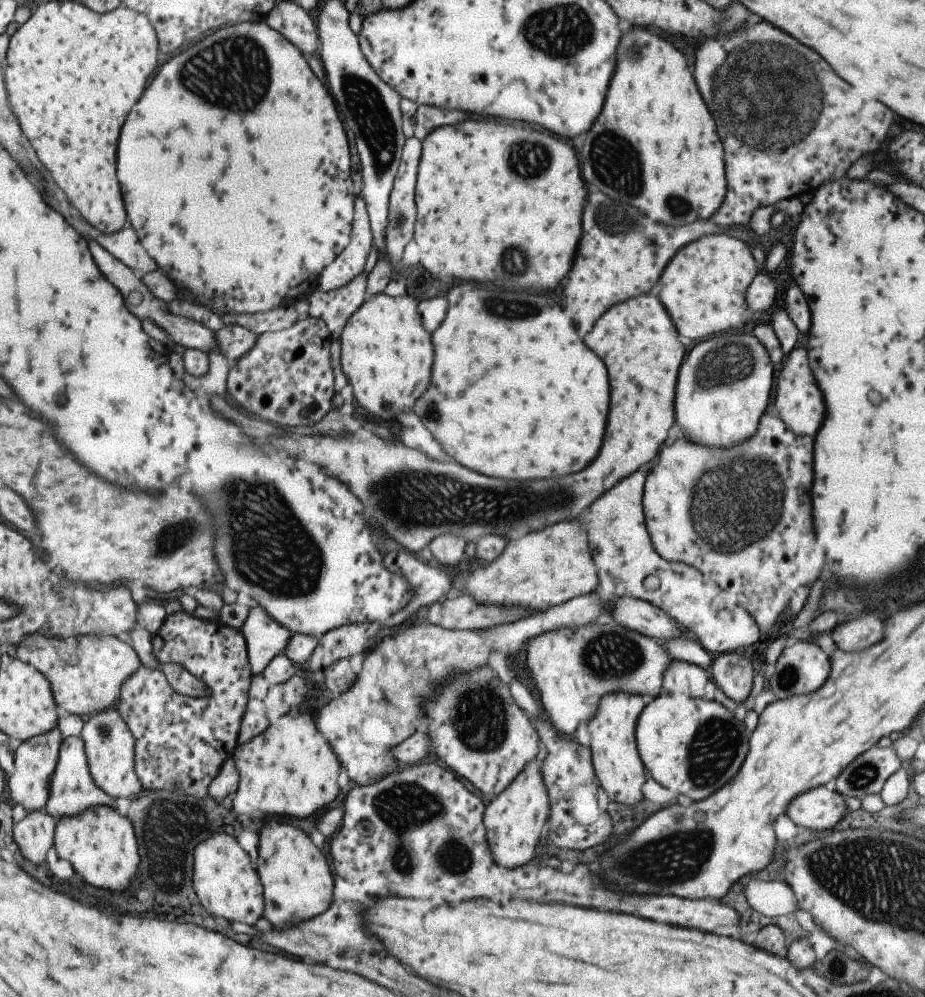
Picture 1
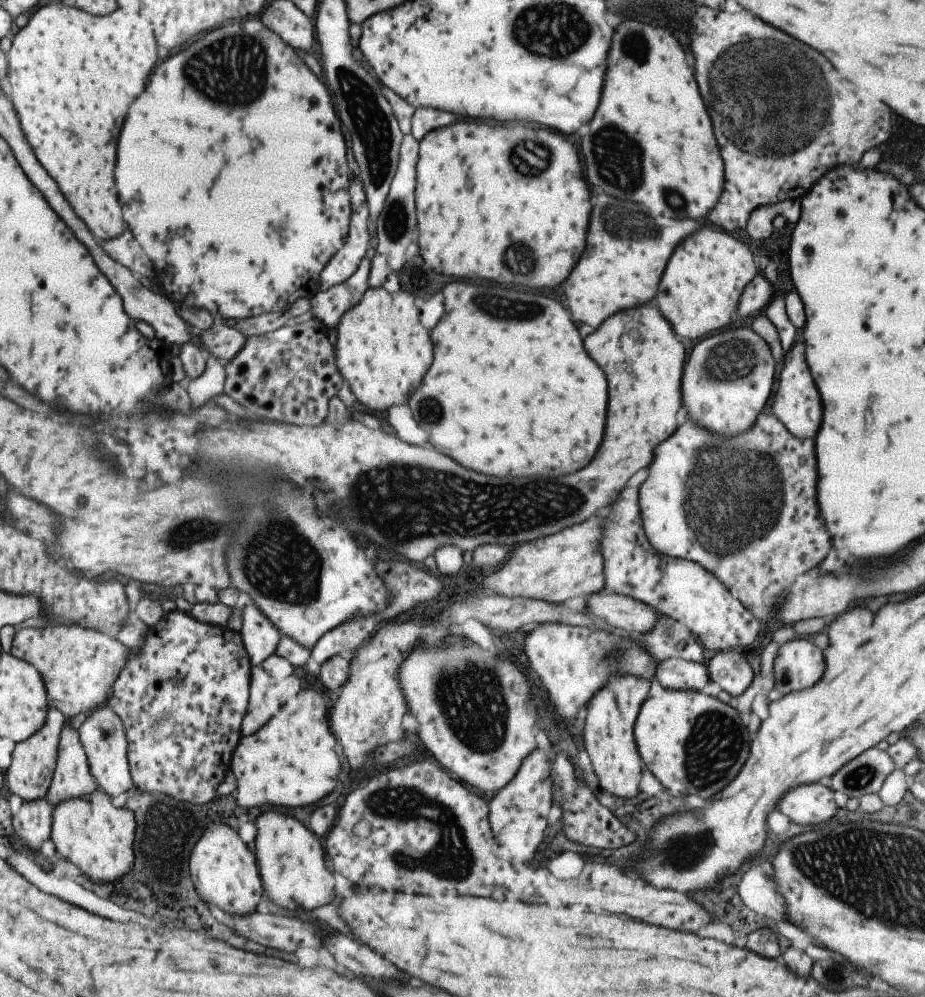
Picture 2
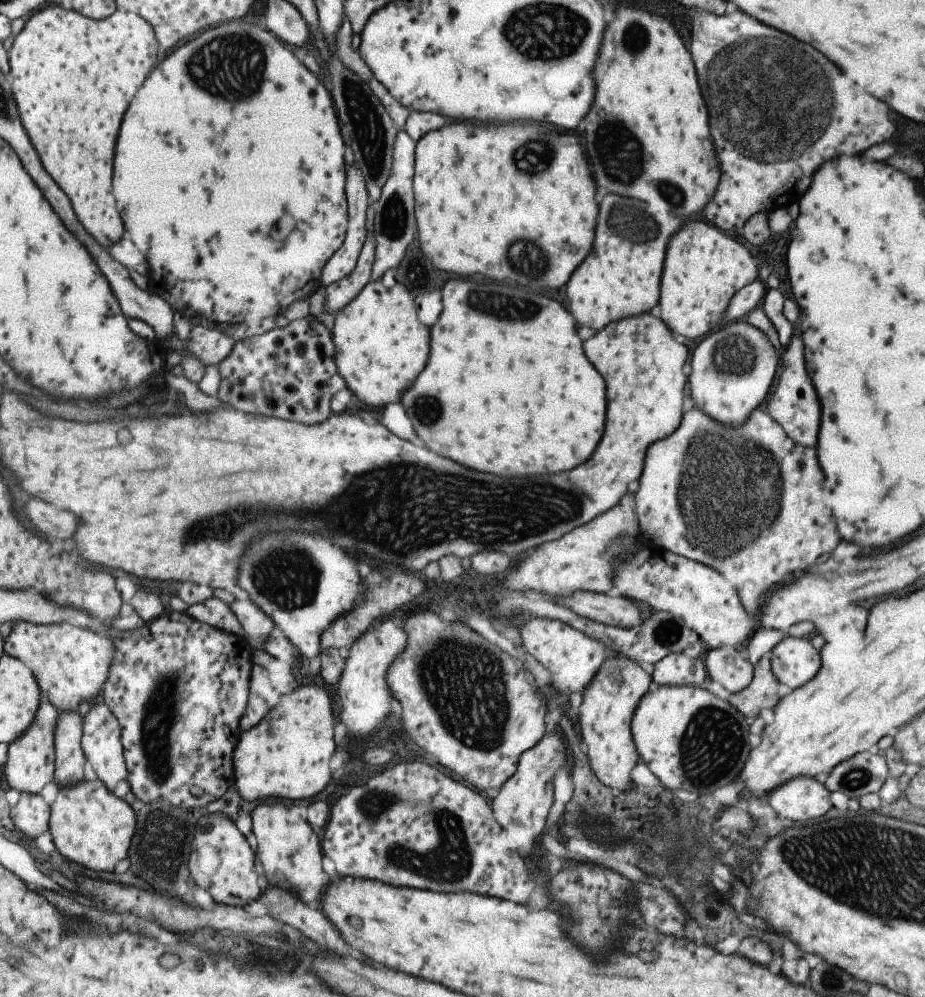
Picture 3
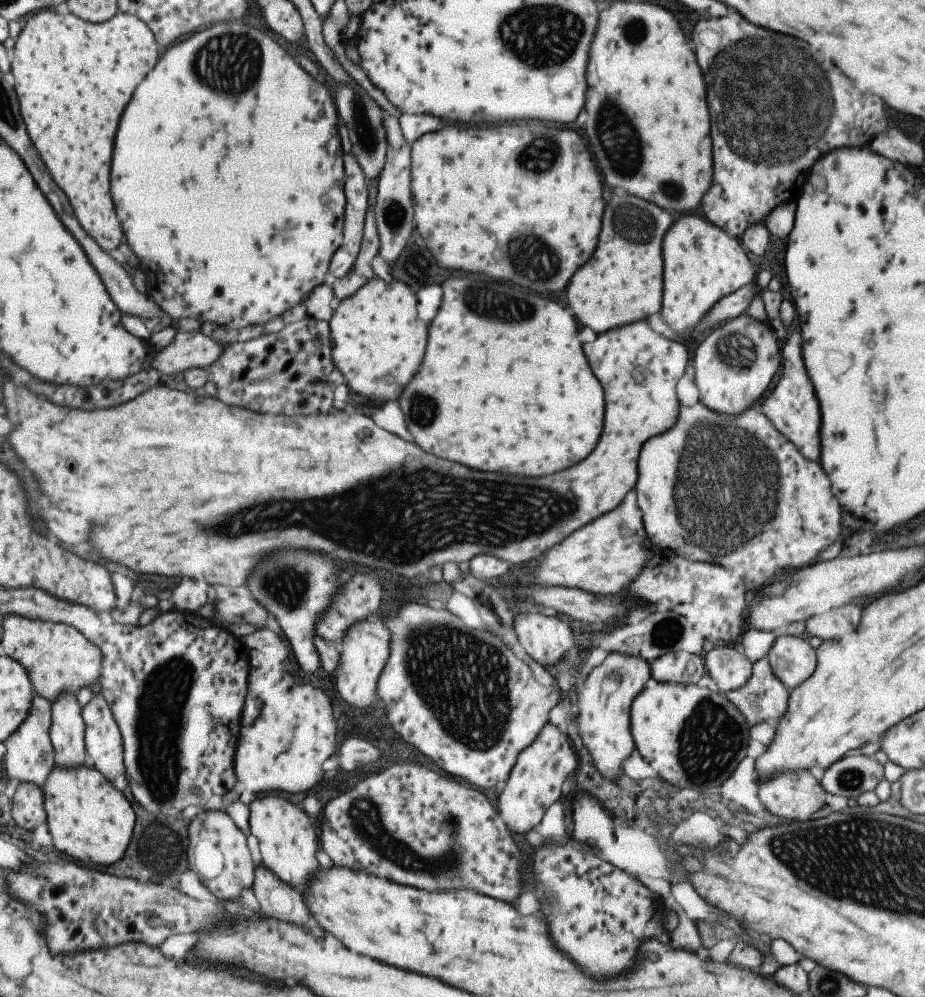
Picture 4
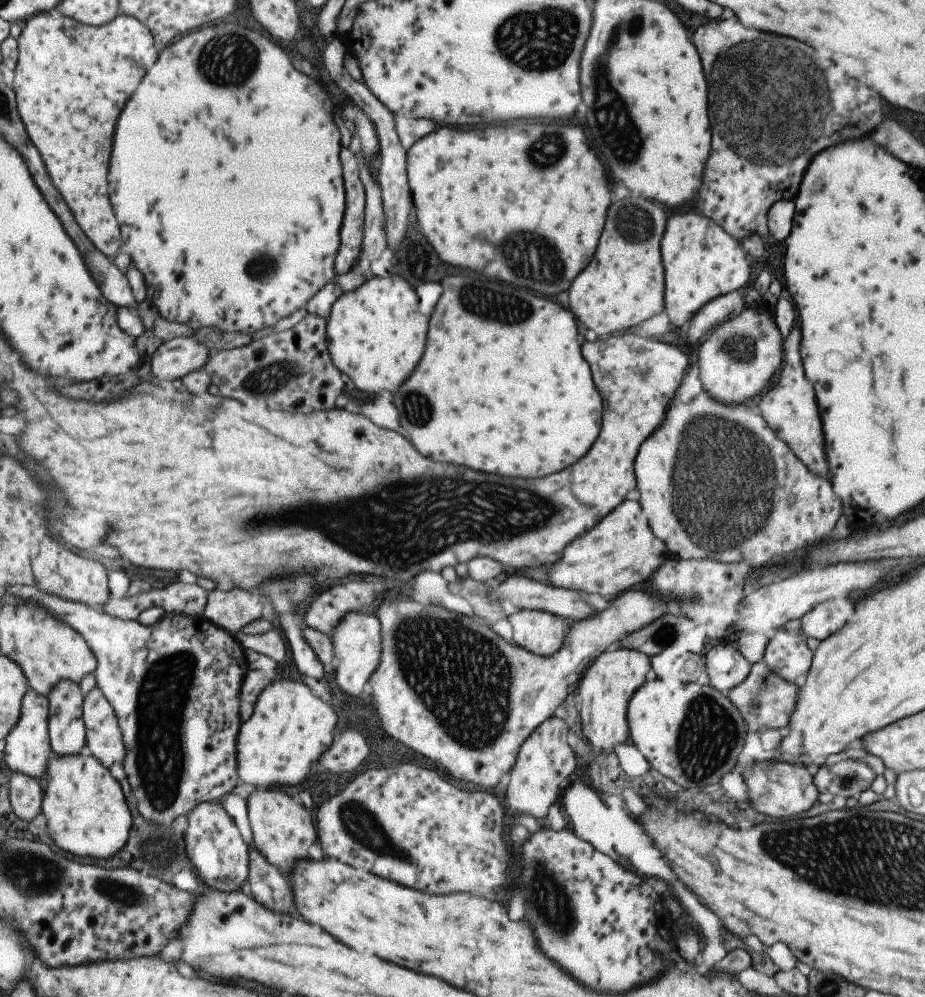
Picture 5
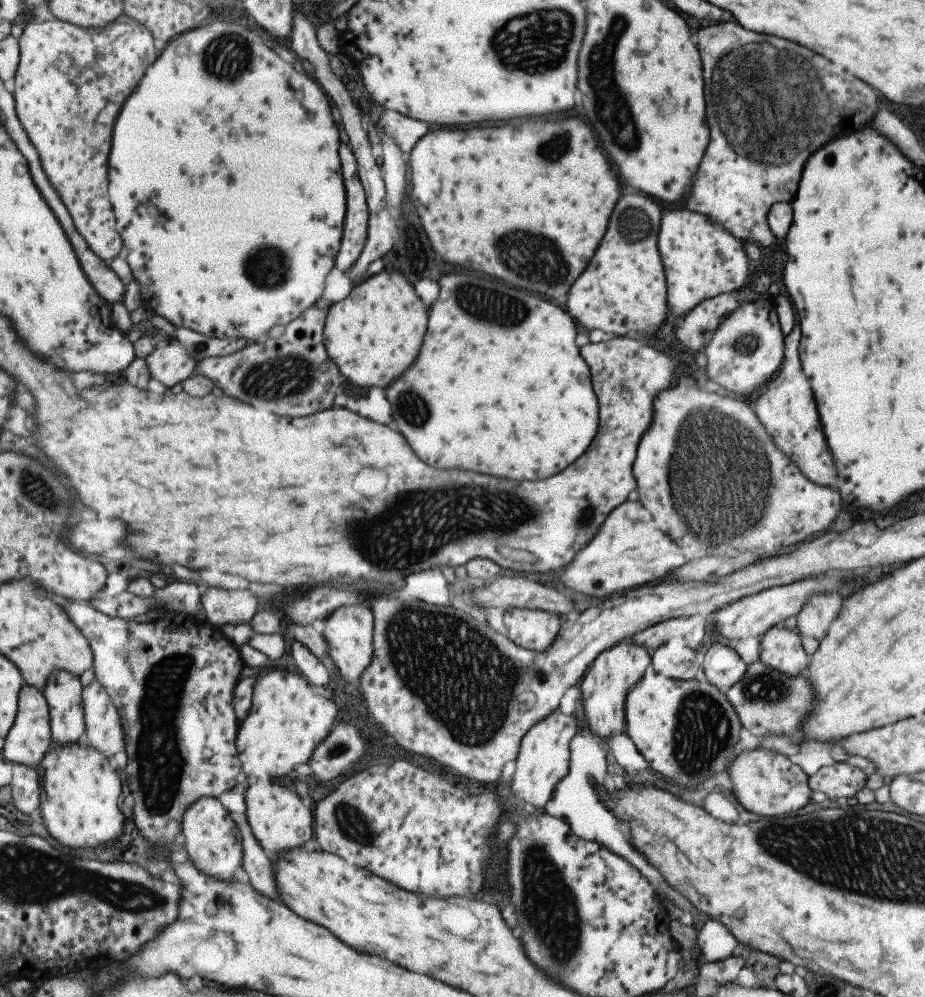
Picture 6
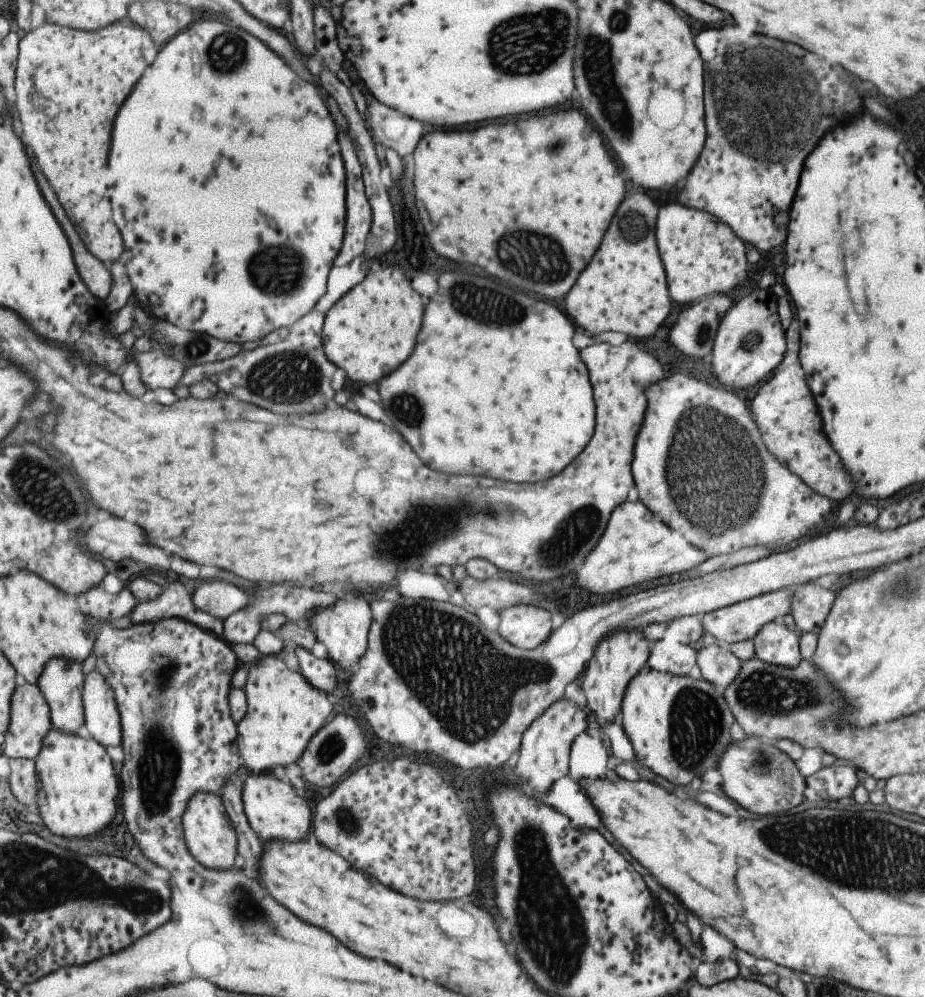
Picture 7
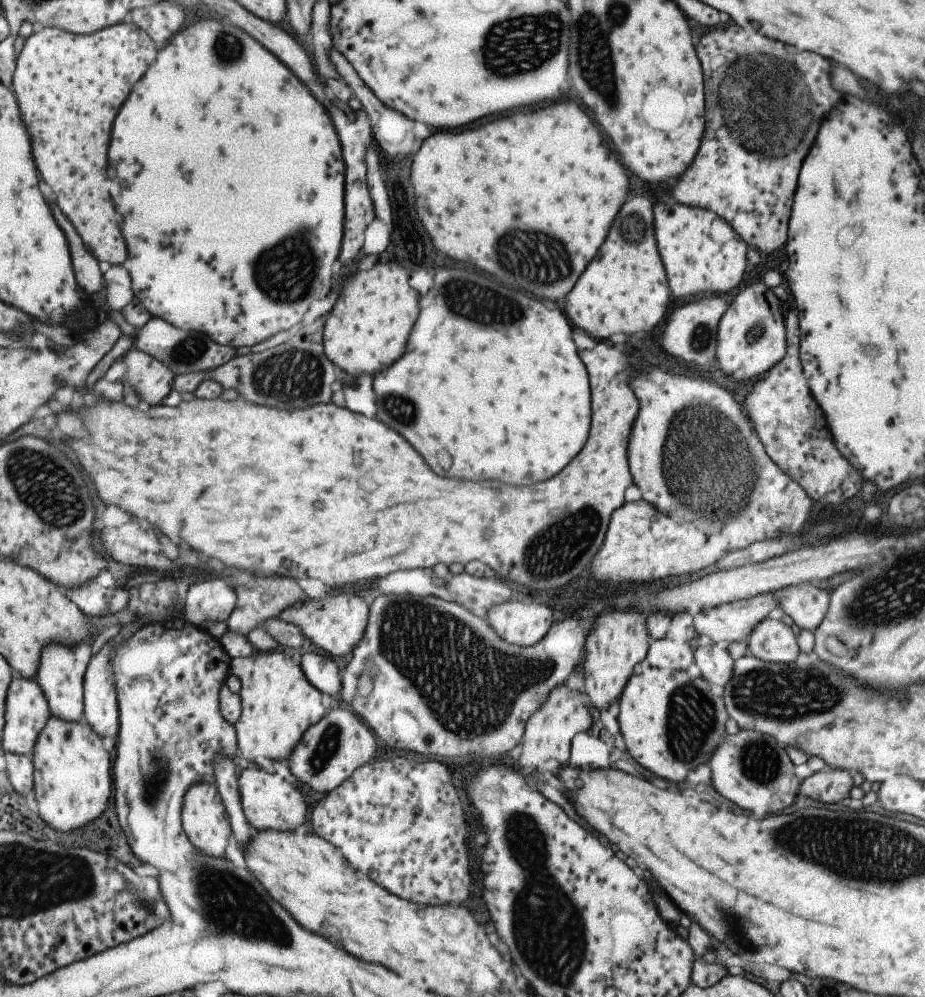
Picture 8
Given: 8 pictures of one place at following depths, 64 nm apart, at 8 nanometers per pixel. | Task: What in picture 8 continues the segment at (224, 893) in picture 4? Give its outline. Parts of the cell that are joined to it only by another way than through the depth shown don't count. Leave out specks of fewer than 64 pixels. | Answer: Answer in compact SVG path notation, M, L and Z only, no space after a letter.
M199 781L187 788L183 793L180 823L190 843L198 851L213 858L224 857L223 849L227 844L230 824L214 781Z

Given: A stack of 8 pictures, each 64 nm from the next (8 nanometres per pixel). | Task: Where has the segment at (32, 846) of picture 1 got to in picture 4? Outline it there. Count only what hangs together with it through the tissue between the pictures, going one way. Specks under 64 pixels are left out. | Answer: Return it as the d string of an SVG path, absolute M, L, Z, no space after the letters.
M18 782L13 794L10 813L15 824L27 830L46 820L42 792L33 783Z

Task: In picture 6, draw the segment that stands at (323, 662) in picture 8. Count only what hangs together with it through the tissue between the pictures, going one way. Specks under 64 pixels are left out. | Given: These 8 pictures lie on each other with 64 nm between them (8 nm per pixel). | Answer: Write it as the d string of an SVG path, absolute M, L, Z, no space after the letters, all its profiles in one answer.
M292 640L291 658L297 667L297 673L313 686L325 686L331 677L328 664L319 661L301 642Z

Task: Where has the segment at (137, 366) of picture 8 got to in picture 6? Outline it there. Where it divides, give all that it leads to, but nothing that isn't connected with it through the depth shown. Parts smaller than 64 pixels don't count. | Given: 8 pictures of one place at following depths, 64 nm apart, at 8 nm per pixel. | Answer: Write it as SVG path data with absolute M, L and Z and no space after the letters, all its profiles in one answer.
M165 340L144 358L149 377L154 378L166 388L183 383L194 374L197 360L191 360L181 344L175 340Z

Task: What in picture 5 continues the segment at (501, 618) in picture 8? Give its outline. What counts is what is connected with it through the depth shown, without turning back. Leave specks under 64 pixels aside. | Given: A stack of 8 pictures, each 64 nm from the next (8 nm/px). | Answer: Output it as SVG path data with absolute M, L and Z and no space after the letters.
M520 609L506 617L515 645L536 655L555 652L566 633L567 621L537 609Z

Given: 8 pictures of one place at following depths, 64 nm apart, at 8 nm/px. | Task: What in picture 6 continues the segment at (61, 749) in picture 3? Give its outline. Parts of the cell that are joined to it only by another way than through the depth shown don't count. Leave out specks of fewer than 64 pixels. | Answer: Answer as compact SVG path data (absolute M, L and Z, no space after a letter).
M51 672L41 691L49 713L50 742L53 744L79 744L78 739L84 733L82 712L82 686L77 678L69 672Z

